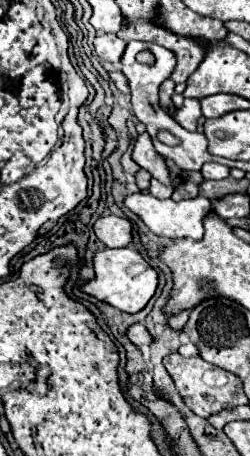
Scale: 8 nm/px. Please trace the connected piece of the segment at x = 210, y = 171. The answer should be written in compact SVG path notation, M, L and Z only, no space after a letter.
M206 163L202 167L202 177L204 179L226 179L230 175L230 169L226 165L218 165L218 163Z

